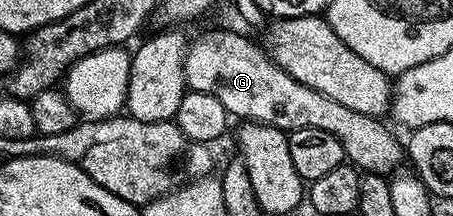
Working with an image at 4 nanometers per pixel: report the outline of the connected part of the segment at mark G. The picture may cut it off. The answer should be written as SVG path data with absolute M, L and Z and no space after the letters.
M208 30L201 38L196 38L193 42L191 39L184 52L184 85L188 90L210 92L218 96L222 100L222 108L226 108L233 119L264 122L285 132L322 128L322 132L330 132L340 141L345 159L351 165L369 174L391 175L401 169L400 161L405 161L405 147L396 143L395 136L383 126L380 118L354 112L354 108L346 108L346 104L338 104L338 100L330 100L330 96L322 96L322 92L314 92L314 88L298 84L298 80L294 80L290 72L278 68L276 61L268 55L259 41L251 42L244 34L235 34L232 30Z

